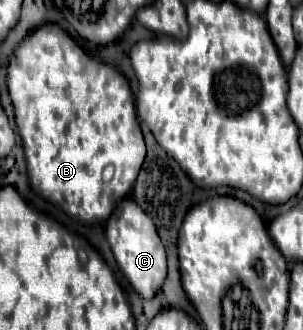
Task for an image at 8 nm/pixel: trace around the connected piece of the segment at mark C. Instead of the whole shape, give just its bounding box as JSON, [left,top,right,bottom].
[106,198,166,298]

